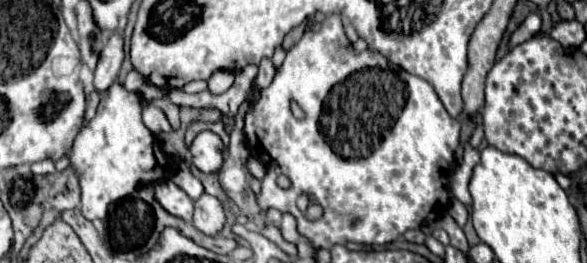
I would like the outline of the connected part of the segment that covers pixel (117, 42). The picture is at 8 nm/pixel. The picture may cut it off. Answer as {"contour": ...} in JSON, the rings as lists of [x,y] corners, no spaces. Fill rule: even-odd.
{"contour":[[[113,34],[109,38],[107,46],[103,48],[103,54],[99,58],[99,64],[97,64],[95,76],[93,76],[93,88],[99,94],[105,94],[109,90],[109,86],[115,82],[121,62],[123,62],[123,38],[121,38],[121,34]]]}

